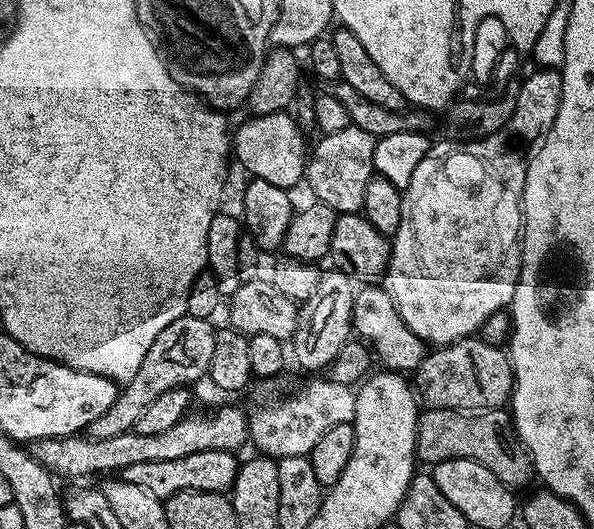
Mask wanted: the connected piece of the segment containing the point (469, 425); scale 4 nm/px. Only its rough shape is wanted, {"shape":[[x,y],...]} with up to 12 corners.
{"shape":[[428,409],[416,458],[469,459],[519,489],[532,455],[507,410]]}

